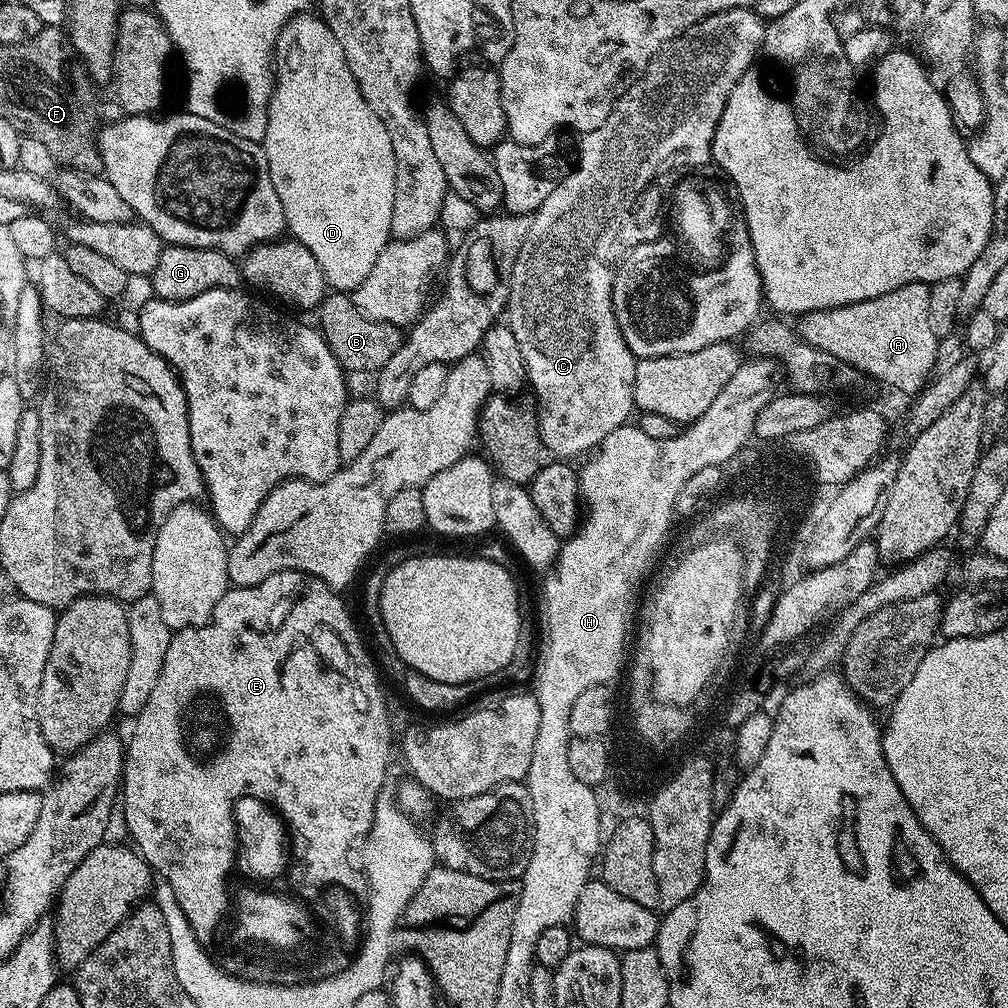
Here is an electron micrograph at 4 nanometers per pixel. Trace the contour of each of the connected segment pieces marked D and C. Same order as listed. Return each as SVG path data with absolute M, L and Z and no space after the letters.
M311 11L301 12L299 16L292 16L280 27L274 57L274 87L266 105L266 119L262 124L262 143L266 162L270 166L270 178L274 182L274 190L278 190L278 202L282 202L284 222L291 239L306 246L306 250L314 254L318 266L322 266L324 282L329 289L351 294L364 281L366 274L374 270L374 262L378 262L378 254L382 254L382 250L390 242L396 189L396 159L390 134L380 115L373 110L370 102L366 102L354 74L350 74L346 54L342 54L342 45L338 42L338 38L334 38L334 30L330 30L330 26L319 15L312 15Z
M752 8L722 10L722 14L710 14L710 18L702 18L702 22L690 26L690 30L686 30L681 36L670 41L648 63L647 70L624 91L623 96L612 107L610 118L606 118L606 122L602 122L602 126L585 132L579 137L580 161L577 162L576 169L573 172L571 169L561 180L559 186L556 187L554 194L550 194L550 198L546 198L546 202L542 202L542 206L537 212L531 213L532 221L528 227L528 233L522 242L522 250L518 250L518 258L514 262L510 273L506 323L518 342L520 357L524 360L527 383L531 387L532 384L536 387L536 396L540 399L541 406L548 411L544 416L544 421L541 419L538 424L542 448L545 453L553 452L556 455L553 457L556 458L572 458L568 456L580 455L580 457L583 457L585 454L599 448L602 438L606 438L606 434L610 434L610 430L618 430L618 426L629 423L631 416L628 415L634 412L636 402L634 398L634 374L636 373L637 357L635 355L632 356L633 345L624 340L622 338L622 330L618 330L618 322L614 318L614 306L612 305L612 287L614 286L616 270L620 267L620 261L632 249L642 246L651 240L658 239L662 235L662 222L626 222L624 228L622 228L622 222L618 222L620 216L624 214L622 206L628 204L634 188L640 188L644 184L644 180L648 180L652 176L652 172L668 156L672 156L674 152L682 150L688 156L686 158L686 166L689 170L703 169L700 167L712 160L712 143L714 142L714 134L718 130L718 122L722 118L722 110L726 110L726 102L730 98L730 90L734 90L734 86L738 86L742 74L746 74L755 65L752 63L756 60L756 52L758 56L764 46L765 27L765 21L761 20L758 13Z

